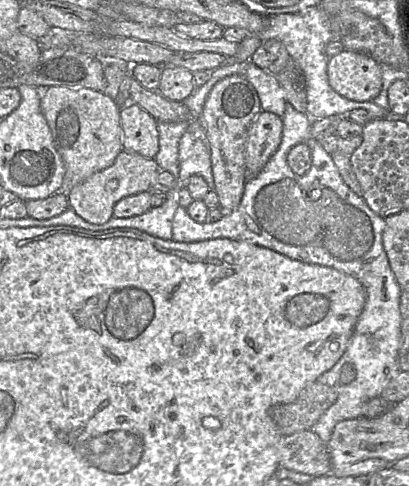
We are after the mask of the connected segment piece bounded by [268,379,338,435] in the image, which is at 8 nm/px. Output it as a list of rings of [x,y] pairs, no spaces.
[[[318,379],[308,384],[299,393],[295,401],[272,405],[268,413],[281,435],[290,435],[302,430],[309,430],[320,416],[336,401],[337,389],[321,384]]]

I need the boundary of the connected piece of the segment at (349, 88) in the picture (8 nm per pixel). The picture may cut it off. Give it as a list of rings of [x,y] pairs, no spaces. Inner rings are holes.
[[[353,50],[330,57],[327,76],[332,89],[352,101],[373,101],[382,88],[379,64],[371,56]]]

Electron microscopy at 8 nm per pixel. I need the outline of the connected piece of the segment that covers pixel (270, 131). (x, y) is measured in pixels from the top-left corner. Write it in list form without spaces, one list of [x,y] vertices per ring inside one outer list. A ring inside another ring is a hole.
[[[261,111],[251,124],[244,150],[246,178],[257,175],[278,149],[283,132],[282,118]]]

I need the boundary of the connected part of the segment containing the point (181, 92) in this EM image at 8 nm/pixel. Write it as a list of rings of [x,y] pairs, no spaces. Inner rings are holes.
[[[162,66],[158,91],[169,100],[182,102],[196,89],[193,72],[181,66]]]

